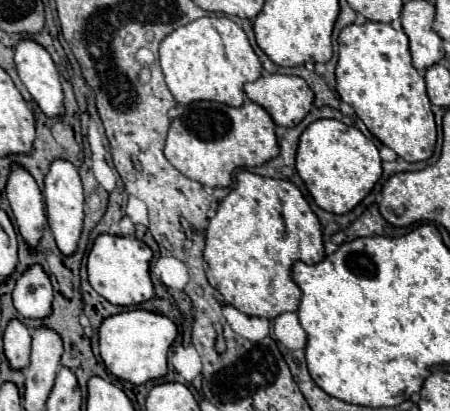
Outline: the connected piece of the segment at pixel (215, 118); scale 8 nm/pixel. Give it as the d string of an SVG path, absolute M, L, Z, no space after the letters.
M198 101L172 121L164 155L188 179L208 187L228 187L234 169L258 167L278 157L276 123L260 105L246 101L242 107L228 107L216 101Z

